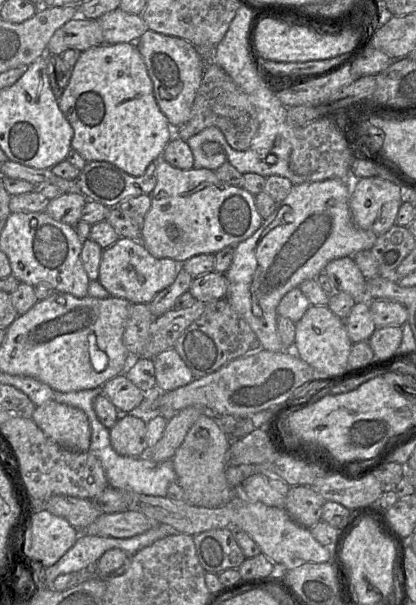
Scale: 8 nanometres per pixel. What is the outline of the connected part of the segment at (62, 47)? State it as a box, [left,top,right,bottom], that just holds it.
[46,16,104,55]

